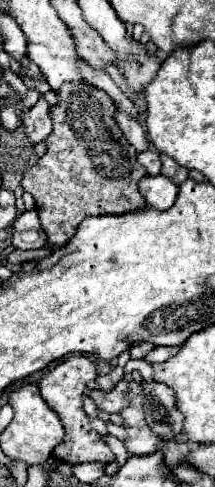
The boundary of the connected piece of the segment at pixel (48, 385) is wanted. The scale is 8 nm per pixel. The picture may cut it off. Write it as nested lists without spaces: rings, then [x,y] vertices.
[[[71,356],[65,362],[59,362],[55,368],[51,368],[39,382],[39,390],[43,400],[59,414],[63,426],[65,426],[65,440],[55,446],[53,456],[65,464],[77,466],[83,462],[103,462],[109,464],[115,460],[115,454],[107,446],[107,442],[91,428],[89,416],[83,412],[83,390],[87,388],[89,380],[97,380],[99,372],[91,360],[85,356]]]

